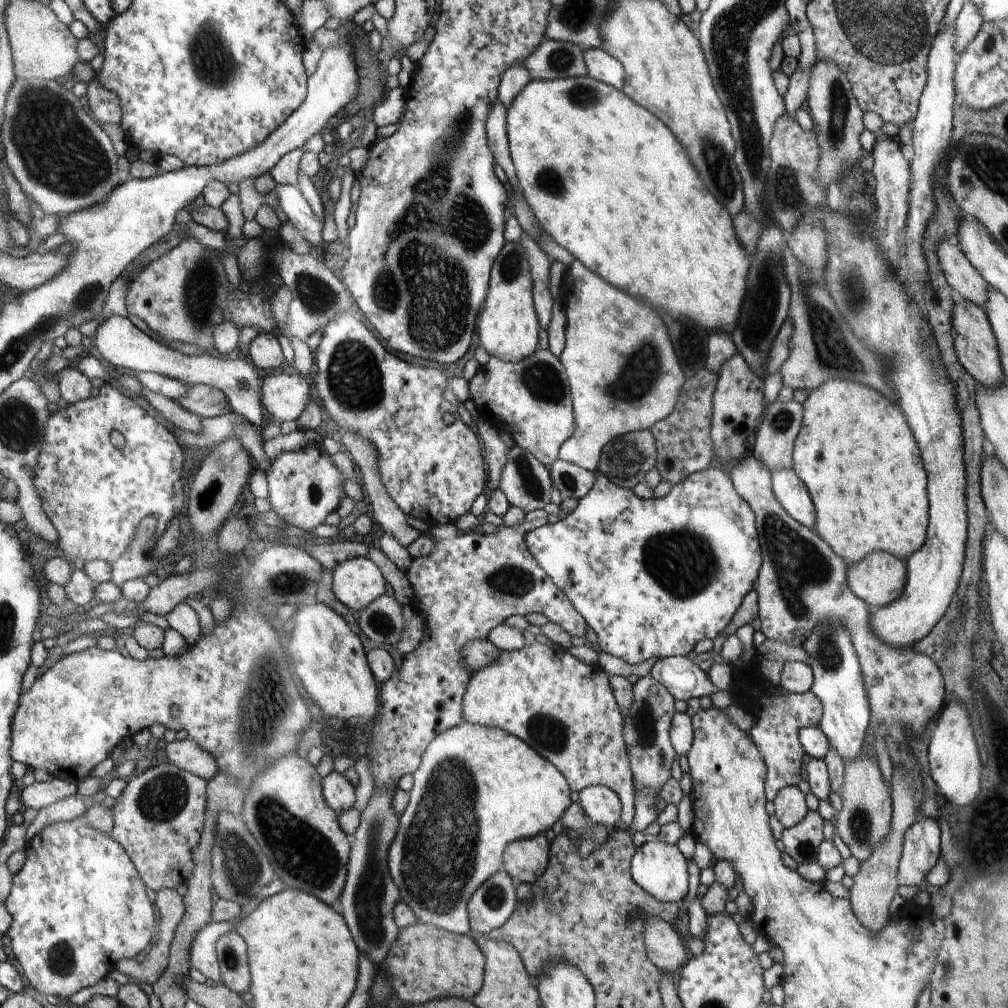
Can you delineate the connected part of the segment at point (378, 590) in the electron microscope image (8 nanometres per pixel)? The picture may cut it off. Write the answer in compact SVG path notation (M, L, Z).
M350 558L341 562L331 577L336 598L357 612L370 606L385 593L386 575L371 559Z

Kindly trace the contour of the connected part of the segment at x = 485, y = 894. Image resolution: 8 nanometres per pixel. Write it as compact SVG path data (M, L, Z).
M502 870L478 887L467 906L471 932L488 935L514 916L519 908L519 895L514 892L510 875Z

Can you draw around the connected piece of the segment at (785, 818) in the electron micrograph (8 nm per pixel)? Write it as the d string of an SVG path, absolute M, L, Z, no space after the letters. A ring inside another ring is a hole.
M787 786L773 801L776 818L785 829L800 823L809 811L805 794L796 786Z

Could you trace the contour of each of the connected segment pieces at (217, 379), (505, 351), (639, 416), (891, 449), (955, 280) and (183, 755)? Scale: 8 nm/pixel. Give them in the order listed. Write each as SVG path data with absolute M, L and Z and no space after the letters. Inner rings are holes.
M112 315L101 323L98 332L99 339L96 340L99 352L107 359L111 366L134 369L139 372L160 372L186 382L188 385L206 384L220 388L229 396L232 411L236 415L243 416L249 420L254 428L260 429L262 424L262 382L267 379L256 372L253 364L248 364L240 355L230 359L214 357L210 354L186 355L178 350L171 349L166 343L154 340L150 334L140 330L130 318L122 315Z
M520 241L508 242L492 265L490 288L477 330L480 346L484 346L491 357L503 359L504 362L520 362L534 354L540 332L537 310L534 310L534 288L527 251Z
M574 260L568 267L565 283L572 294L569 297L570 303L564 306L567 316L565 346L559 357L563 359L571 386L577 429L575 436L567 438L563 448L559 449L558 460L595 471L603 449L615 438L634 431L649 430L674 412L679 402L678 392L682 392L682 384L686 384L687 378L676 360L662 318L650 306L608 284L607 280L600 278L595 271L588 270L579 260ZM642 332L652 332L652 336L648 340L642 340ZM654 332L664 332L664 348L658 348L660 340L654 340Z
M834 378L827 380L818 389L809 392L808 398L802 403L803 405L803 428L800 429L799 436L795 440L794 448L794 469L804 481L804 486L811 493L811 498L816 498L815 510L818 518L814 530L823 538L835 551L840 554L840 558L846 560L848 566L862 558L866 558L870 552L888 552L888 554L896 554L896 558L908 559L910 554L918 552L922 548L926 540L926 526L928 526L928 498L926 498L926 472L922 468L922 460L920 460L920 452L916 448L912 430L908 428L898 404L888 398L884 398L884 394L874 390L866 384L858 382L850 382L844 378Z
M944 240L937 245L937 252L940 268L955 295L984 307L988 302L989 284L968 262L968 257L962 254L958 245L954 241Z
M187 738L185 741L174 741L167 745L170 762L179 766L182 770L200 775L204 780L214 780L221 770L214 754L210 754L206 748L202 748L198 742Z

